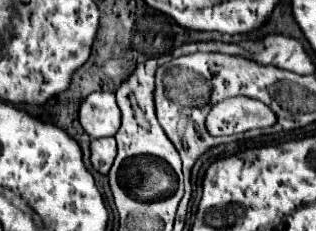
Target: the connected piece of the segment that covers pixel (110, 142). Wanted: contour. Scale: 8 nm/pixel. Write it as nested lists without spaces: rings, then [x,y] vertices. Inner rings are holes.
[[[97,138],[97,140],[91,140],[91,164],[93,164],[93,168],[97,172],[107,174],[111,170],[115,154],[117,154],[115,138]]]

